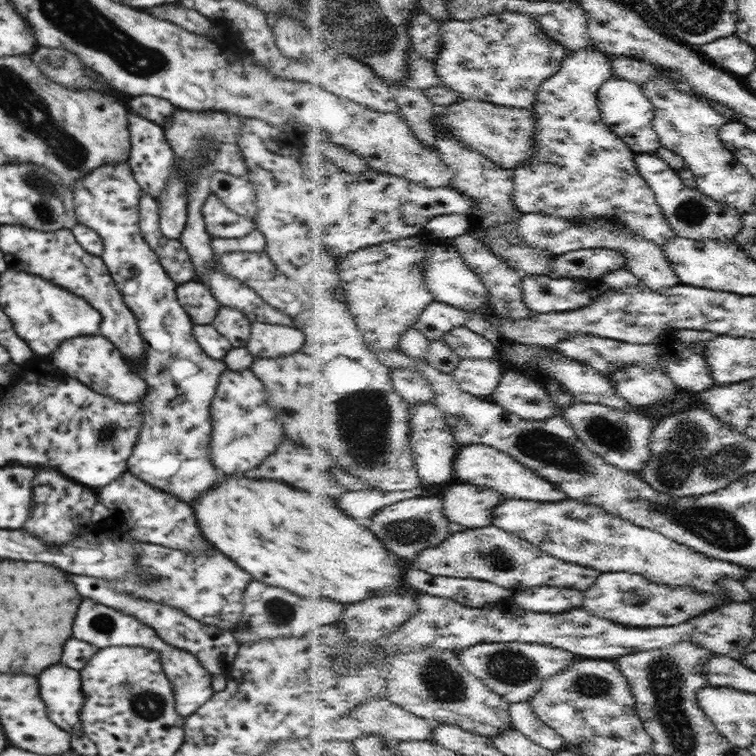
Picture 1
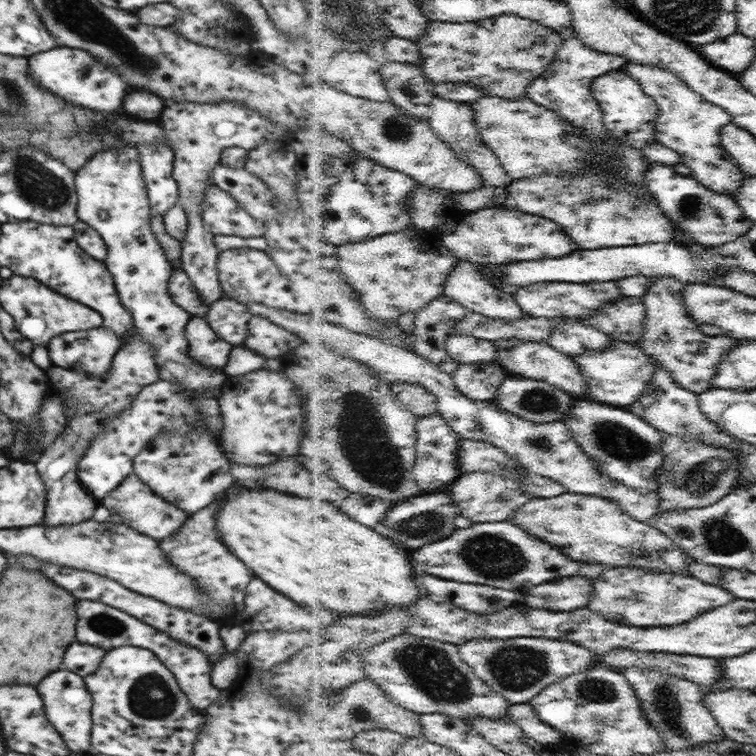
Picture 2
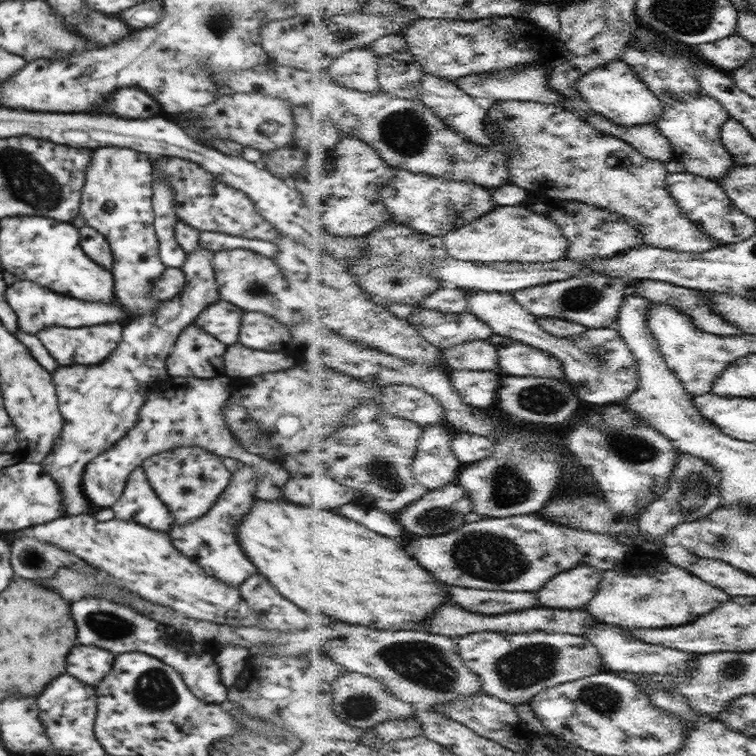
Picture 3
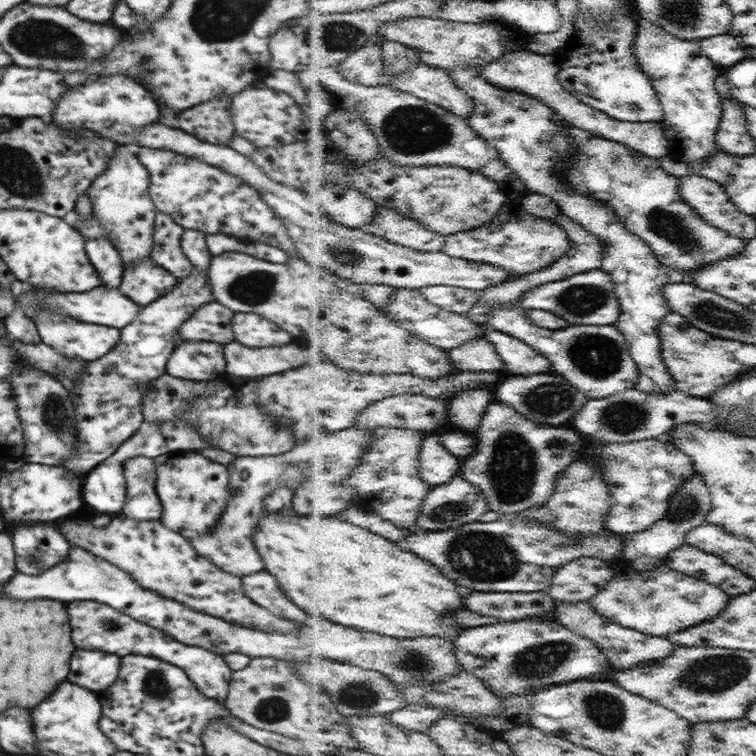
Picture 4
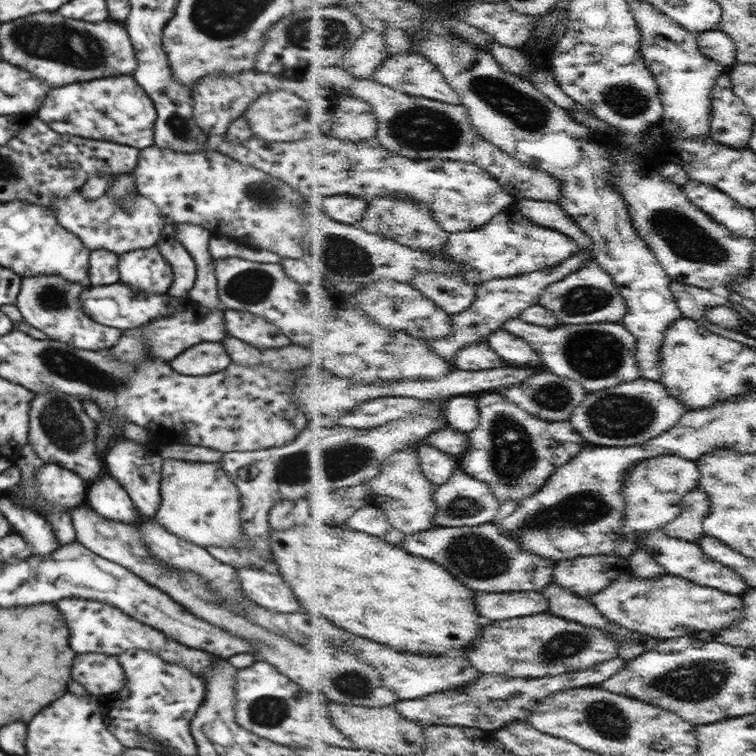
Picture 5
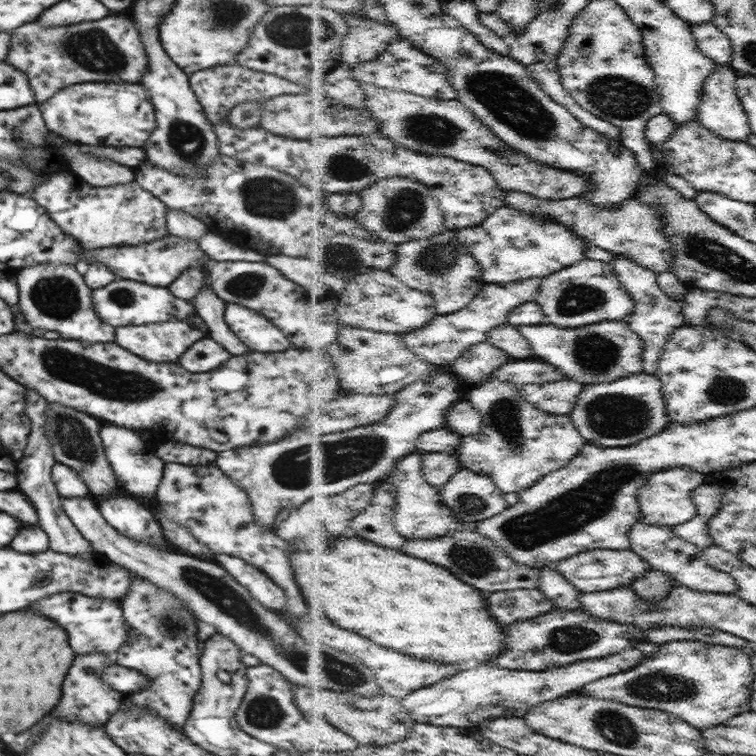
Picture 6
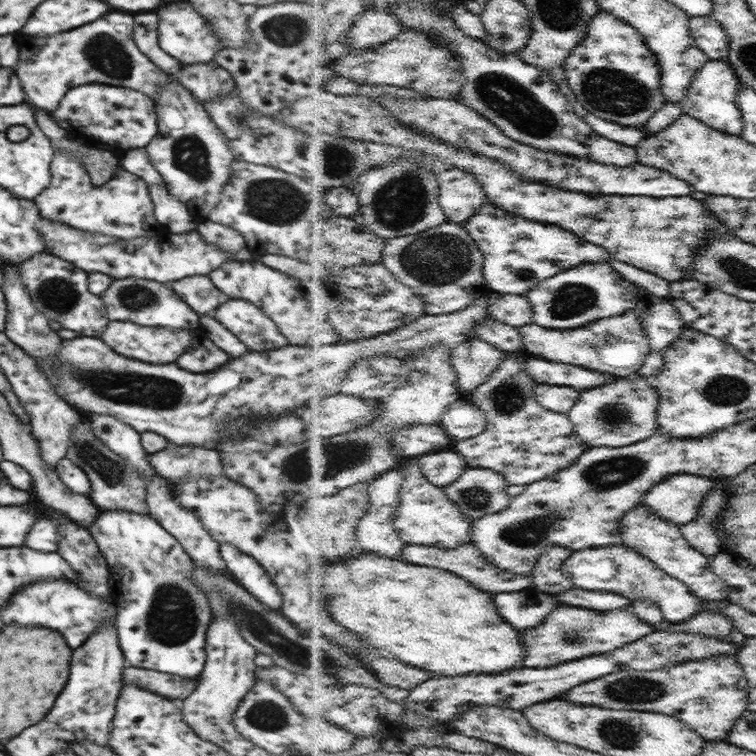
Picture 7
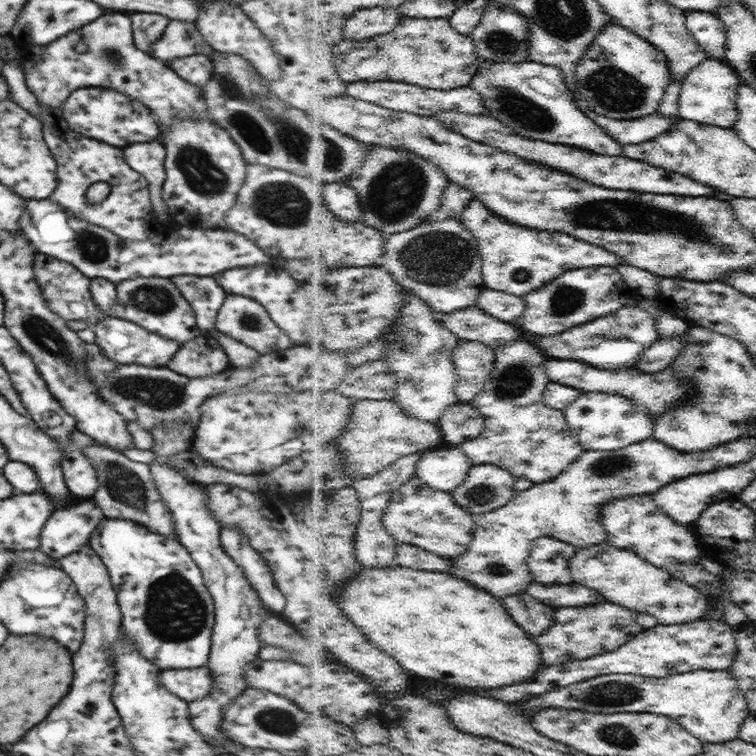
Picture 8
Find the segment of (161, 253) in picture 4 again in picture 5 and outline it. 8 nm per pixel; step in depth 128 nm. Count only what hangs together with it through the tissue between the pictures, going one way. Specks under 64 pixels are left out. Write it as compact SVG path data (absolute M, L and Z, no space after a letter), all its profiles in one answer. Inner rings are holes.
M171 220L162 226L162 236L154 245L173 268L174 281L167 293L176 298L186 297L195 284L197 268L190 253L176 240L176 225Z

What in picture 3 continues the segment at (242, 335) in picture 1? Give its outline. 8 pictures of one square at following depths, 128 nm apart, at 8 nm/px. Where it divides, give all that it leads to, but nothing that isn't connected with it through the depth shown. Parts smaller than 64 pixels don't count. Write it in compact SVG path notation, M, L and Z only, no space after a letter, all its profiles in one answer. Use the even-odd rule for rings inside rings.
M218 300L208 305L195 318L195 322L198 326L202 326L208 334L218 338L222 344L230 346L238 340L242 315L244 315L244 311L238 306L224 300Z

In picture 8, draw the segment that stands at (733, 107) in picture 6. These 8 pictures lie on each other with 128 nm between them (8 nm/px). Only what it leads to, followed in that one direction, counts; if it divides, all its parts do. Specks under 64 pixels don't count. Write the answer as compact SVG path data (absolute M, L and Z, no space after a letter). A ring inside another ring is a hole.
M710 57L685 78L681 92L680 113L684 119L732 129L740 121L739 91L742 77L726 59Z

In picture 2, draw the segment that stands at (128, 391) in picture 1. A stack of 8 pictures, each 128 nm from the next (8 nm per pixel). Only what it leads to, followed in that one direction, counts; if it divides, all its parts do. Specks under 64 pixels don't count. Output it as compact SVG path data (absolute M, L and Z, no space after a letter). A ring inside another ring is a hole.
M104 324L98 328L80 330L80 332L64 332L58 336L52 337L48 341L48 352L53 366L62 367L65 369L76 369L86 373L87 376L94 375L94 377L104 377L106 371L112 367L112 359L118 352L122 345L120 337L104 327Z

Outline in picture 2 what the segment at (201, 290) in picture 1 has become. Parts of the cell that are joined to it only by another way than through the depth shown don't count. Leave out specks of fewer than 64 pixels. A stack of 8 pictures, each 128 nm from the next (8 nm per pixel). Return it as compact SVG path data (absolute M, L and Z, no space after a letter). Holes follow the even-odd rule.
M174 269L168 282L168 294L174 304L189 312L191 316L202 317L208 312L208 304L202 304L196 286L191 283L186 272Z

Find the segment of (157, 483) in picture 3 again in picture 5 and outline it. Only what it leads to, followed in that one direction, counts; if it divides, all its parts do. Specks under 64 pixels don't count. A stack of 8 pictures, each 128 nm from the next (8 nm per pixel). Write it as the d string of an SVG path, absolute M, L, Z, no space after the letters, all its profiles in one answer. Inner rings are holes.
M176 458L162 460L161 503L153 520L182 540L204 547L250 548L242 535L242 495L220 462L190 462Z

